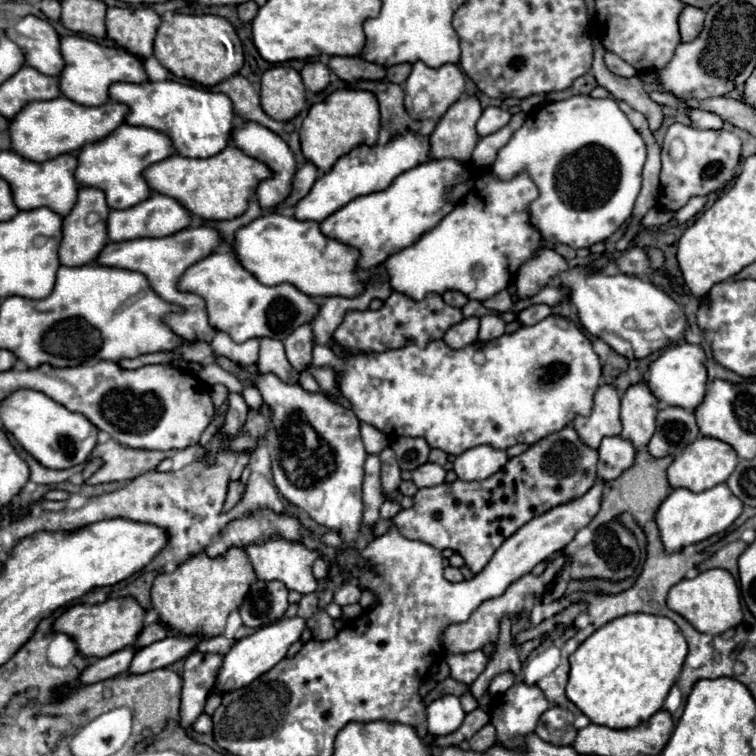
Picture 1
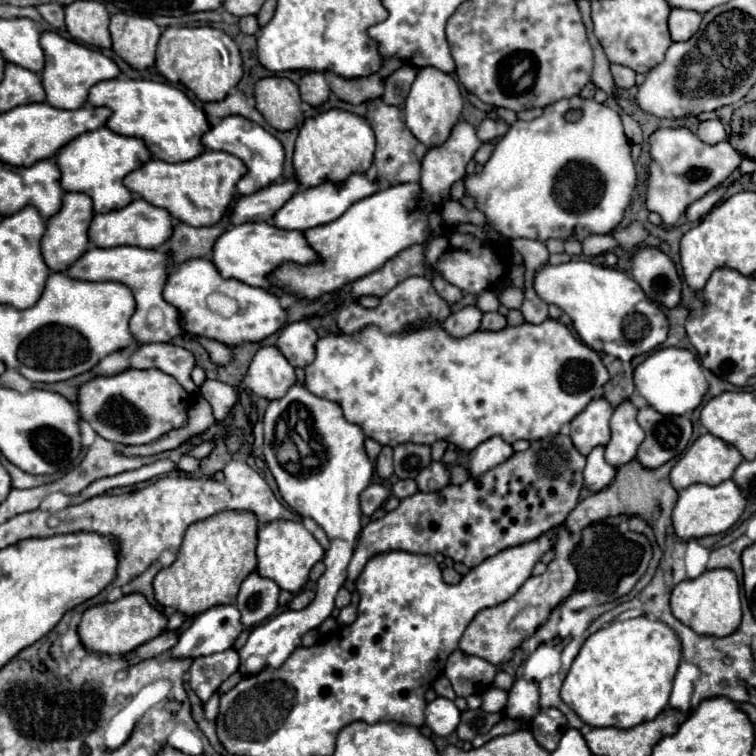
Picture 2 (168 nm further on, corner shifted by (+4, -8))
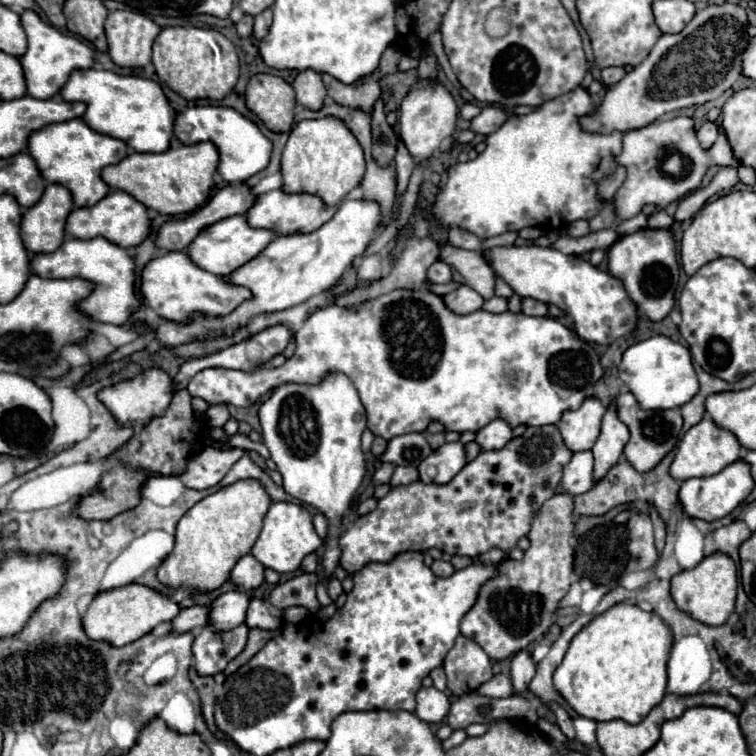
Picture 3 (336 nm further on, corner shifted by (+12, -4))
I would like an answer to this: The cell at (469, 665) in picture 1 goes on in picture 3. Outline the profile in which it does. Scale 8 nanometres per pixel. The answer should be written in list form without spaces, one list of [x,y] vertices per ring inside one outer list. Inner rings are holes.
[[[466,636],[456,638],[456,644],[444,658],[442,666],[448,678],[448,690],[456,696],[474,692],[494,676],[492,662],[486,652]]]

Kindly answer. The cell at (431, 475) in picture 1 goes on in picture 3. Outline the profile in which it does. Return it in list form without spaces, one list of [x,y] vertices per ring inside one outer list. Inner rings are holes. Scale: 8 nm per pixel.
[[[452,442],[440,446],[436,452],[432,452],[426,460],[420,462],[418,472],[420,480],[424,484],[436,482],[436,484],[448,484],[462,468],[464,468],[464,444]]]

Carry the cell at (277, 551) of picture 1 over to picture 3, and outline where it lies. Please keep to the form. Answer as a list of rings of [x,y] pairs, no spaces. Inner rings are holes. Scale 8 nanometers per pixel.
[[[274,502],[270,504],[264,516],[264,526],[252,548],[252,556],[260,560],[264,568],[276,570],[278,574],[288,574],[298,570],[302,558],[310,552],[316,552],[320,546],[322,546],[322,540],[316,536],[312,526],[312,516],[304,506],[292,504],[292,502]]]

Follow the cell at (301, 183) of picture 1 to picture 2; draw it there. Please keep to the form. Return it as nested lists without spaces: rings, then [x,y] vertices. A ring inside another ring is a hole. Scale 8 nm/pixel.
[[[286,180],[280,184],[270,184],[260,188],[250,196],[240,196],[232,208],[230,224],[244,224],[244,222],[270,222],[274,212],[282,208],[288,198],[296,192],[298,184],[294,180]]]

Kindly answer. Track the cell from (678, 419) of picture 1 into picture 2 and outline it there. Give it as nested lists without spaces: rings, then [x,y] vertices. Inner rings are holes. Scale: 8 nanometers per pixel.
[[[646,406],[638,410],[636,420],[646,432],[636,454],[636,460],[644,468],[658,468],[686,450],[692,436],[692,422],[688,416],[664,416]]]

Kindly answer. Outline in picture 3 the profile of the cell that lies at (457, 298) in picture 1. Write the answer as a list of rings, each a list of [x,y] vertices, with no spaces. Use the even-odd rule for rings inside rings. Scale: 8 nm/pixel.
[[[436,260],[428,268],[428,282],[434,282],[434,284],[448,284],[448,282],[452,282],[452,268],[446,262]]]

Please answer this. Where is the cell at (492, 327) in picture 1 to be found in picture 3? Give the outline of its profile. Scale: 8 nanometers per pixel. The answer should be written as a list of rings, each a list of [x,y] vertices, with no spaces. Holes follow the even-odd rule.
[[[492,296],[490,300],[484,302],[482,310],[486,312],[492,312],[492,314],[500,314],[500,312],[506,312],[508,310],[508,300],[506,298],[498,298],[498,296]]]

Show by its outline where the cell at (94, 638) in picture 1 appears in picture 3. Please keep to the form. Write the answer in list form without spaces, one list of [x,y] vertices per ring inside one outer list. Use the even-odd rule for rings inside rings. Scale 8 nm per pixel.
[[[128,584],[114,588],[112,592],[100,592],[82,616],[82,626],[90,640],[104,640],[112,646],[124,646],[146,636],[160,622],[170,622],[178,612],[178,604],[174,604],[170,598],[154,592],[148,586]]]

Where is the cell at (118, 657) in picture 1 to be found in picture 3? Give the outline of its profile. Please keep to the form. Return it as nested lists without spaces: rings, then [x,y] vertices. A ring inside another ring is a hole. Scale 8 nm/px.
[[[190,606],[184,608],[172,622],[170,622],[170,634],[184,634],[190,630],[202,628],[208,620],[208,608],[206,606]]]

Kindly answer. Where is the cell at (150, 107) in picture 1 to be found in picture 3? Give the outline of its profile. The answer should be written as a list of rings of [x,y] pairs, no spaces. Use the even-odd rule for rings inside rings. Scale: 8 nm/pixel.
[[[76,70],[70,74],[66,86],[62,88],[62,98],[66,102],[86,102],[88,108],[82,116],[82,120],[94,128],[100,134],[120,138],[124,140],[132,150],[136,152],[166,152],[172,142],[174,142],[174,120],[176,120],[176,110],[170,106],[168,98],[162,92],[162,86],[154,80],[142,78],[142,76],[120,76],[110,70]]]

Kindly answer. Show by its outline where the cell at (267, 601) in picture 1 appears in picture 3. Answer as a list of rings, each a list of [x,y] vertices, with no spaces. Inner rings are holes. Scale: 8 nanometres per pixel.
[[[246,554],[236,562],[230,580],[238,590],[252,594],[264,584],[264,566],[252,554]]]

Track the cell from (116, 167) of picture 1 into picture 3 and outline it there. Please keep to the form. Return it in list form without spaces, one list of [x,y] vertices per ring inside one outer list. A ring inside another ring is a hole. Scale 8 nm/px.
[[[76,118],[68,122],[50,124],[34,132],[28,140],[28,154],[36,160],[46,182],[66,186],[72,192],[76,206],[92,206],[110,192],[108,184],[104,184],[100,176],[102,168],[124,160],[124,156],[128,156],[128,146],[124,144],[124,140],[104,136],[88,128],[82,118]]]

